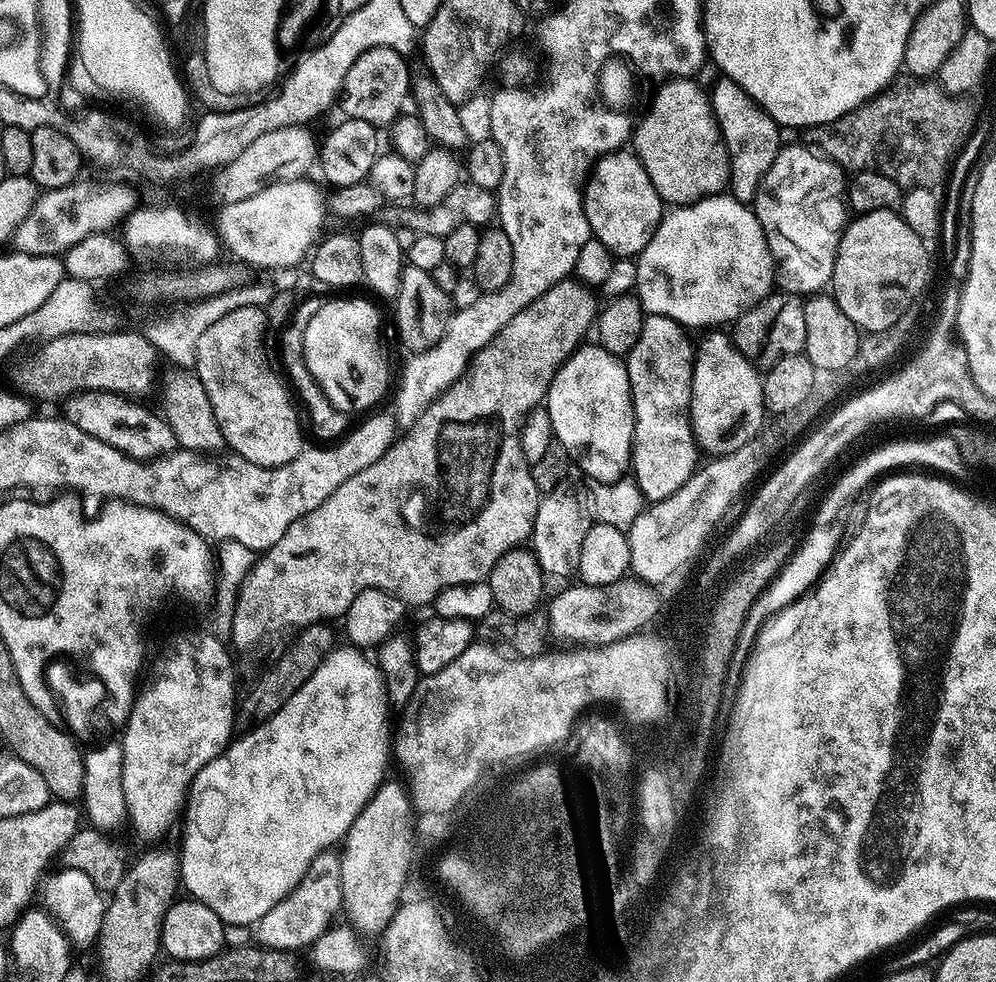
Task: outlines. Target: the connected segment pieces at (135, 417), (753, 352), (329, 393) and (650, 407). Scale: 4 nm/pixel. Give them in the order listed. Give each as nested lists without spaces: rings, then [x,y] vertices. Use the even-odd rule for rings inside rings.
[[[77,392],[63,401],[63,419],[78,430],[86,430],[94,438],[122,450],[136,460],[150,460],[167,454],[177,447],[174,430],[164,421],[159,411],[143,408],[143,403],[118,392]]]
[[[773,291],[758,305],[742,313],[730,329],[732,345],[747,360],[771,366],[784,356],[799,356],[803,353],[806,342],[806,314],[801,297],[795,292]]]
[[[325,299],[304,331],[303,367],[310,370],[328,401],[340,412],[364,414],[375,409],[388,388],[388,360],[380,345],[379,310],[368,300]]]
[[[648,314],[638,342],[626,353],[636,419],[630,472],[648,502],[674,494],[698,467],[698,445],[692,433],[692,419],[688,417],[694,363],[694,340],[692,344],[688,335],[689,329],[670,317]]]

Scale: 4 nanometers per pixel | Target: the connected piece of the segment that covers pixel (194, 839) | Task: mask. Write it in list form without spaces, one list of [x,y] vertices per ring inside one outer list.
[[[355,646],[333,647],[328,653],[328,657],[310,674],[306,683],[299,687],[294,698],[274,714],[262,726],[258,726],[252,732],[245,732],[239,738],[224,749],[224,753],[214,762],[202,766],[202,770],[192,779],[192,787],[186,801],[186,811],[182,816],[184,824],[184,849],[179,849],[180,858],[180,878],[183,887],[188,887],[187,895],[193,900],[202,902],[218,914],[218,918],[223,920],[225,925],[246,924],[255,926],[265,914],[278,902],[282,902],[284,896],[298,886],[302,877],[308,875],[308,868],[318,858],[318,854],[329,851],[333,846],[339,845],[344,839],[344,835],[350,830],[354,818],[372,800],[381,784],[385,783],[384,767],[390,764],[390,724],[388,728],[388,691],[384,689],[384,677],[377,665],[371,659],[368,660],[363,651]]]

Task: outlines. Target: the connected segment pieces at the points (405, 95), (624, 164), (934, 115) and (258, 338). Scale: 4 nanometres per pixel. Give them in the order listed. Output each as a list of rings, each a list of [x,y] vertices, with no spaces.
[[[386,46],[366,50],[366,54],[346,70],[344,87],[338,98],[338,108],[344,111],[343,115],[349,120],[361,120],[377,126],[391,125],[401,115],[403,108],[400,107],[410,96],[410,71],[404,60],[407,59],[401,53]]]
[[[632,150],[607,152],[596,161],[584,185],[584,213],[592,236],[616,258],[635,258],[640,255],[646,242],[660,224],[666,213],[650,174]]]
[[[911,74],[905,77],[905,80],[903,78],[893,80],[883,91],[866,103],[860,104],[853,112],[847,112],[842,118],[807,129],[806,136],[813,140],[811,143],[827,159],[845,170],[851,170],[853,173],[869,170],[881,172],[904,190],[935,189],[936,184],[947,178],[948,167],[951,166],[956,151],[967,142],[968,135],[976,124],[976,116],[972,113],[971,106],[964,101],[967,99],[963,95],[946,92],[939,83],[928,78]]]
[[[245,306],[240,310],[231,311],[226,317],[215,322],[214,326],[209,326],[206,334],[199,339],[194,371],[206,390],[206,398],[210,398],[210,406],[214,410],[214,418],[224,436],[225,445],[235,455],[258,466],[277,468],[298,458],[298,454],[306,447],[306,440],[300,433],[300,420],[296,417],[295,406],[292,405],[293,397],[286,384],[284,389],[284,384],[280,381],[279,374],[272,369],[268,352],[264,349],[264,331],[268,328],[266,313],[268,312],[263,307]]]

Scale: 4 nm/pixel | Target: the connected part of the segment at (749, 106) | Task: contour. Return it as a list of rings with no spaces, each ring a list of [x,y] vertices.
[[[720,78],[710,89],[712,102],[712,115],[715,123],[720,125],[720,133],[724,139],[724,145],[728,151],[728,182],[731,195],[743,202],[755,201],[756,191],[760,188],[760,182],[766,170],[778,158],[782,141],[782,129],[750,94],[738,82],[727,78]]]

